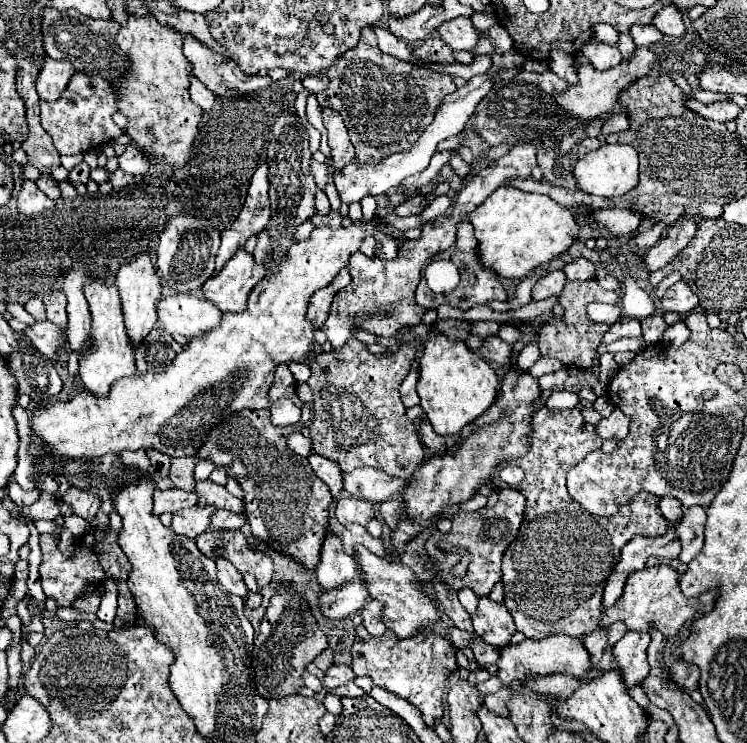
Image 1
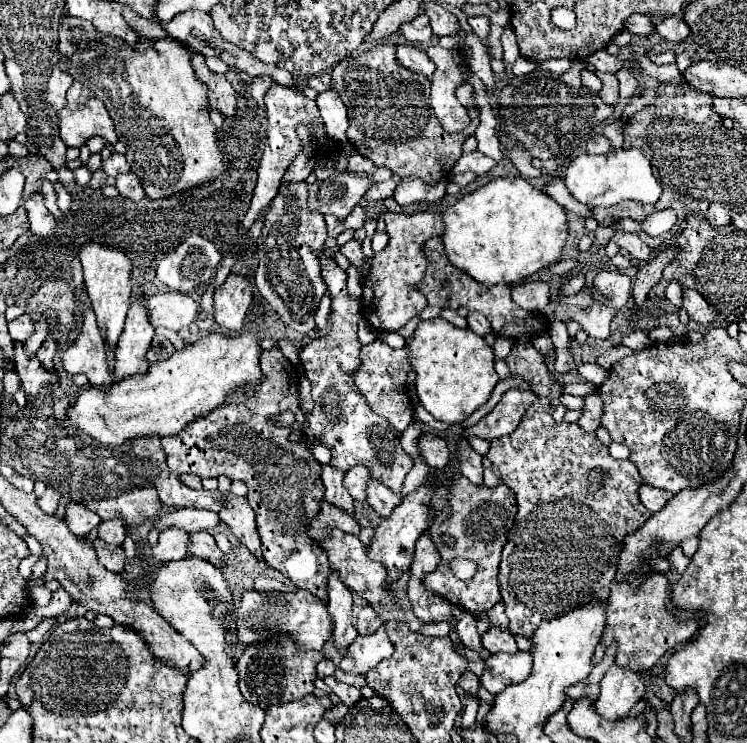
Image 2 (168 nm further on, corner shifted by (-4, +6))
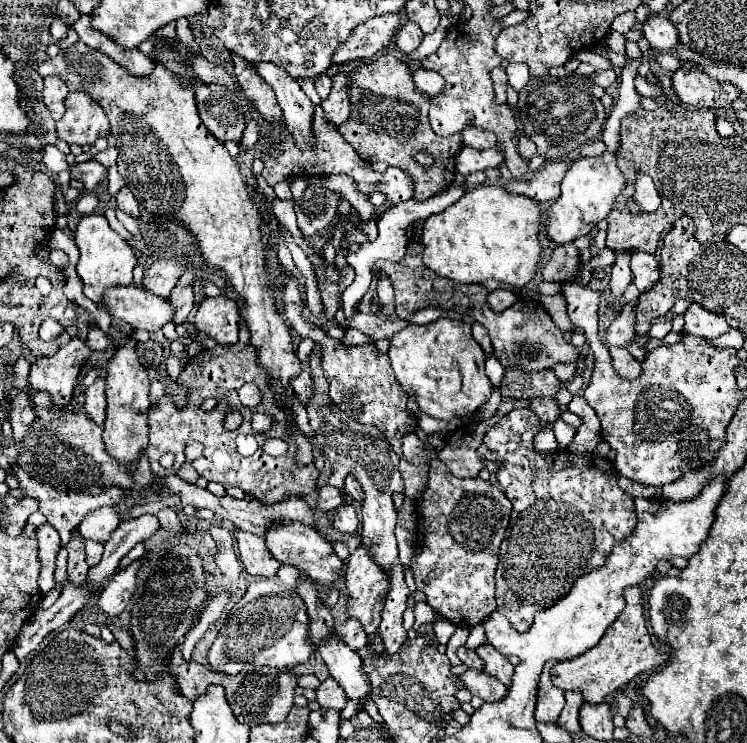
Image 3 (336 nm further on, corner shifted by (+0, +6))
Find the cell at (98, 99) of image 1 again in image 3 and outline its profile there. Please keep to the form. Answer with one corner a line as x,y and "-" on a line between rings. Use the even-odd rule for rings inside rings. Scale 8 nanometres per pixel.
68,93
66,113
56,123
58,137
68,145
92,145
98,137
106,137
110,131
104,109
88,93

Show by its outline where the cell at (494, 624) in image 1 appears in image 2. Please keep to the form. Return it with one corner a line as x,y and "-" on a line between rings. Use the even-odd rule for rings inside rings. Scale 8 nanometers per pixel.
492,625
492,627
482,635
482,645
484,645
490,653
498,653
498,651
516,653
516,651
518,651
518,645
516,645
514,635
512,635
508,629
502,629
502,627
496,627
496,625

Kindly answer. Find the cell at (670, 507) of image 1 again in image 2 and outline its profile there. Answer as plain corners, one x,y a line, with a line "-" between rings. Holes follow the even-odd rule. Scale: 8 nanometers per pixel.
642,485
640,487
640,501
650,511
660,511
670,497
672,497
672,493
670,491
664,491
664,489
654,489
654,487
648,487
648,485

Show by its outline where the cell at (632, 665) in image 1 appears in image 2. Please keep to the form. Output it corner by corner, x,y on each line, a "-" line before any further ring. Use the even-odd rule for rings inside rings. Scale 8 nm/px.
612,665
600,681
596,709
606,719
622,719
644,695
644,679
640,671

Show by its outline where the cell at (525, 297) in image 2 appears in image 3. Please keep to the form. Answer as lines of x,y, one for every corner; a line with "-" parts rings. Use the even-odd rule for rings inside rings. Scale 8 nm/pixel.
498,289
498,291
492,291
488,297
486,297
486,303
490,305
490,309
494,313
502,313
504,309
508,309
514,301
518,301
518,297
508,291
508,289

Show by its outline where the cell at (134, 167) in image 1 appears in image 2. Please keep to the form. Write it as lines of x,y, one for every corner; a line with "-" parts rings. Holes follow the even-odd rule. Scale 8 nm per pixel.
114,151
106,161
102,161
102,169
106,171
106,175
116,177
120,173
128,173
130,171
130,165
128,165
128,161
126,161
124,155
120,155
120,153

